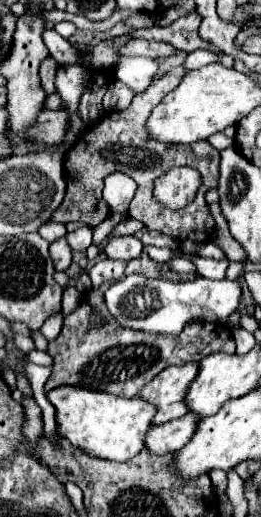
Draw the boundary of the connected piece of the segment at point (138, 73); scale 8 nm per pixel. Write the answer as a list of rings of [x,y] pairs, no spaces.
[[[122,57],[116,63],[114,77],[126,83],[134,93],[142,93],[156,77],[156,61],[146,57]]]

